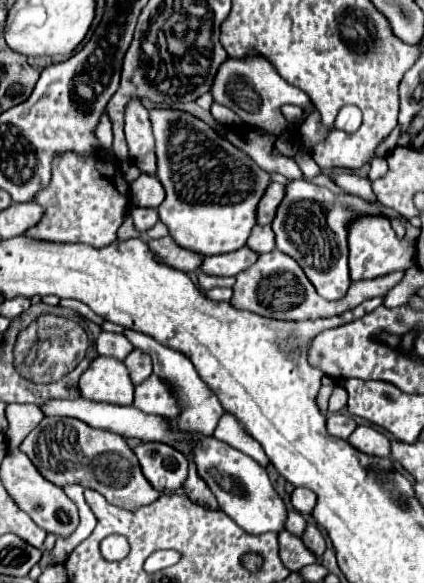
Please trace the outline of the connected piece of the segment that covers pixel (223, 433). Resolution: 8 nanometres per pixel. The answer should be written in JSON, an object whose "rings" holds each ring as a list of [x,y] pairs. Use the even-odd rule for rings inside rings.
{"rings":[[[224,414],[224,416],[220,418],[218,428],[216,428],[216,432],[214,432],[214,438],[220,438],[220,440],[224,440],[226,444],[232,444],[232,446],[238,448],[240,452],[244,452],[244,454],[252,456],[254,460],[258,460],[262,466],[268,464],[268,456],[264,454],[262,446],[246,434],[246,430],[240,426],[240,422],[238,422],[232,414]]]}

